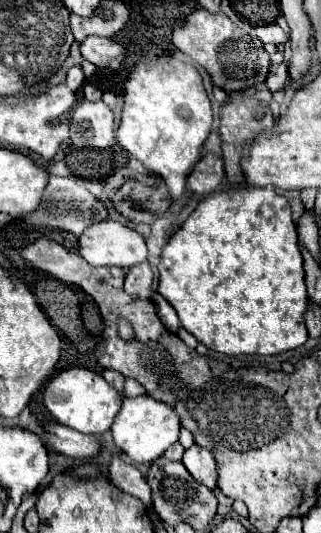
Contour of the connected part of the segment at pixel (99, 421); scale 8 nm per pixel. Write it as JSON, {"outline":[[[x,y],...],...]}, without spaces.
{"outline":[[[66,368],[50,378],[44,388],[44,406],[64,426],[84,434],[102,434],[110,430],[114,416],[120,410],[120,394],[98,374],[86,368]]]}

